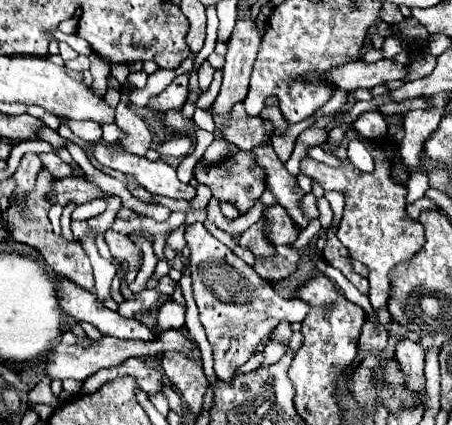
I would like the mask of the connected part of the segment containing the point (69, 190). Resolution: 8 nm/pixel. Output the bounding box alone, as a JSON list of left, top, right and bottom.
[47,177,113,205]

